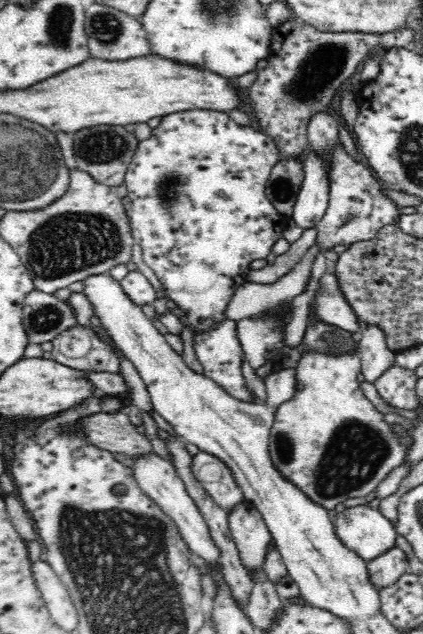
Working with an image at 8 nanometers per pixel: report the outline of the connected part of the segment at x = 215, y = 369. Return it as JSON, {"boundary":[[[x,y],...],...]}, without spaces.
{"boundary":[[[225,319],[206,331],[199,331],[193,335],[193,348],[201,366],[203,375],[214,380],[221,388],[225,389],[232,397],[250,403],[258,402],[257,397],[246,385],[246,378],[242,373],[243,349],[237,338],[237,323]]]}

